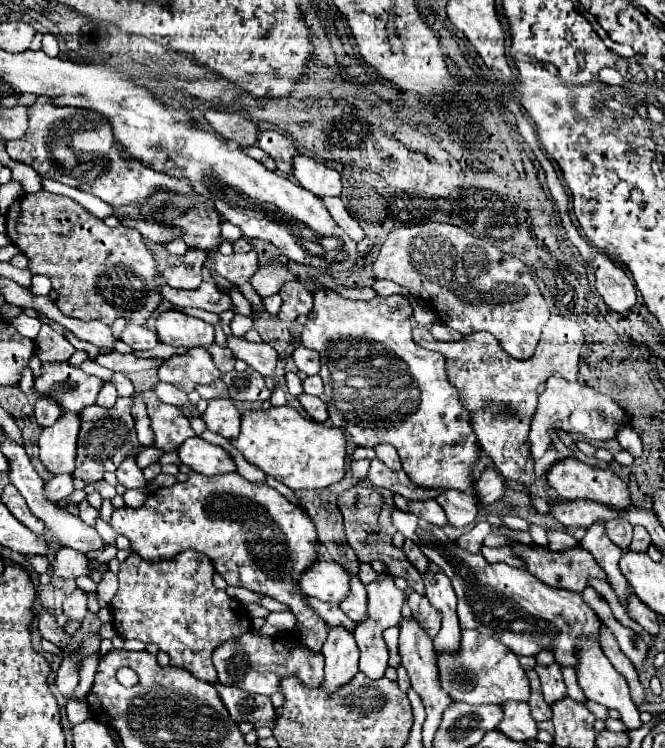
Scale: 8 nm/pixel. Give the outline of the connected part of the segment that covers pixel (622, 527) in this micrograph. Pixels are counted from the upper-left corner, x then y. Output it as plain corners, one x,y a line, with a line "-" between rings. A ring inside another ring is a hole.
612,519
606,523
606,533
618,547
626,551
632,539
632,523
628,523
626,519

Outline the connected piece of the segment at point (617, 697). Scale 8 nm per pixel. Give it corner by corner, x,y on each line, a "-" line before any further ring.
578,639
576,647
578,647
578,655
580,655
580,665
578,665
576,673
578,673
578,683
580,683
582,691
584,691
584,695
590,701
596,701
596,703
604,705
606,709
616,709
620,713
620,721
628,727
628,731
642,727
642,723
638,719
638,709
630,701
626,679
622,679
622,675
618,675
618,671
614,671
614,665
606,659
600,645
596,645
594,641

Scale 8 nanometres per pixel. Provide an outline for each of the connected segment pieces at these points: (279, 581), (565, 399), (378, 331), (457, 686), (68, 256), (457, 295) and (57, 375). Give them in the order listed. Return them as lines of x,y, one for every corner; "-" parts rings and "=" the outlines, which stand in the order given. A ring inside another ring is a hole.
190,473
188,481
180,483
176,481
172,487
158,489
148,495
146,503
138,509
114,509
114,515
110,519
110,525
116,533
128,537
134,553
138,553
146,561
162,561
172,559
174,555
194,549
202,551
216,563
216,571
224,577
228,585
244,587
254,593
272,597
280,603
286,603
290,611
296,617
296,631
306,643
306,647
314,647
316,651
322,649
322,643
326,639
326,623
304,603
302,593
298,591
296,579
298,575
316,561
316,529
310,517
296,505
292,505
284,495
280,495
276,489
268,485
256,485
240,477
238,473
226,473
216,477
206,477
198,473
=
552,375
546,381
546,391
538,399
538,409
532,419
530,427
530,453
534,459
540,459
548,445
552,443
548,437
548,429
564,429
568,433
578,433
590,441
606,441
614,439
620,425
628,423
626,413
620,409
620,405
614,403
612,397
602,395
588,385
580,383
568,383
560,375
=
318,291
314,295
314,307
310,311
310,321
304,325
302,331
302,345
320,353
322,369
320,377
324,381
324,401
328,407
332,427
342,429
356,445
360,447
376,447
380,443
390,443
396,447
402,467
410,481
422,489
458,489
468,491
474,487
474,465
480,459
480,445
472,429
470,411
460,401
460,391
448,381
446,373
446,357
428,349
422,349
412,339
412,305
404,295
390,295
390,297
374,297
370,301
348,301
342,299
338,293
-
348,337
360,337
374,343
380,343
386,351
396,355
408,367
406,379
394,379
386,375
386,381
376,379
376,375
332,375
326,367
326,353
328,349
=
464,631
458,659
440,655
438,669
442,675
444,691
452,699
464,701
468,705
482,705
482,703
502,705
510,699
528,701
528,697
530,697
528,677
526,677
526,671
520,667
518,657
506,645
502,645
496,639
490,639
488,635
482,635
478,631
=
48,191
26,193
8,209
6,233
30,259
28,269
52,281
58,293
56,305
64,315
80,315
82,321
98,319
106,325
124,317
126,323
146,327
162,303
160,273
142,235
128,227
110,229
70,197
=
430,221
394,229
386,237
380,255
374,261
374,275
376,279
388,279
406,287
410,295
430,305
448,327
460,331
462,335
474,331
490,331
500,341
502,349
514,359
528,359
534,355
540,339
540,329
550,317
550,309
538,285
534,283
528,267
518,257
496,249
488,241
478,239
450,223
=
68,361
42,363
42,375
34,377
32,391
36,397
48,397
60,405
64,413
78,413
96,401
102,379
84,373

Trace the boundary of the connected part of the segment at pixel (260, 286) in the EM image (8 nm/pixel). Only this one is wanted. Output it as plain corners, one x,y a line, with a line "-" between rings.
270,263
268,267
260,267
254,277
250,279
252,287
260,297
268,297
272,293
278,293
282,281
298,280
290,271
286,271
280,263

